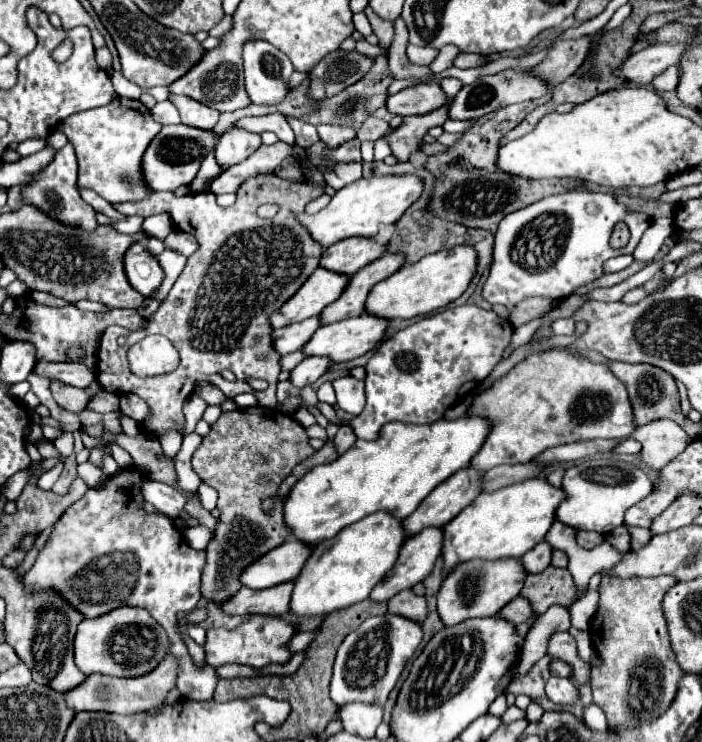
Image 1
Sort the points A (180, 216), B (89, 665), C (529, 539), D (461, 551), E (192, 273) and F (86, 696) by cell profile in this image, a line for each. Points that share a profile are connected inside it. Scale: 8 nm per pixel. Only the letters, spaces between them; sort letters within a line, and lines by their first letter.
A E
B
C D
F

